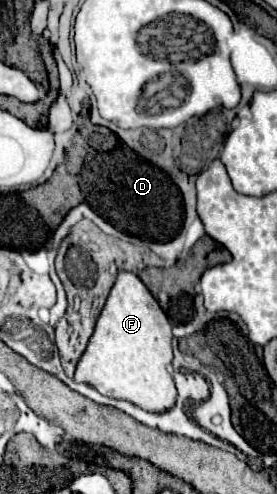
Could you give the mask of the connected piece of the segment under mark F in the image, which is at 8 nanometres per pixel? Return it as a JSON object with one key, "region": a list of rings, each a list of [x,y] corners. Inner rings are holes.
{"region":[[[121,271],[117,275],[117,281],[111,289],[111,295],[97,319],[95,333],[79,359],[77,371],[75,371],[75,381],[87,383],[95,387],[101,395],[113,397],[113,399],[125,399],[149,413],[165,413],[169,411],[175,401],[177,401],[177,387],[175,381],[169,373],[169,365],[173,361],[173,351],[171,351],[171,323],[159,303],[153,299],[149,289],[143,285],[143,281],[129,271]]]}

